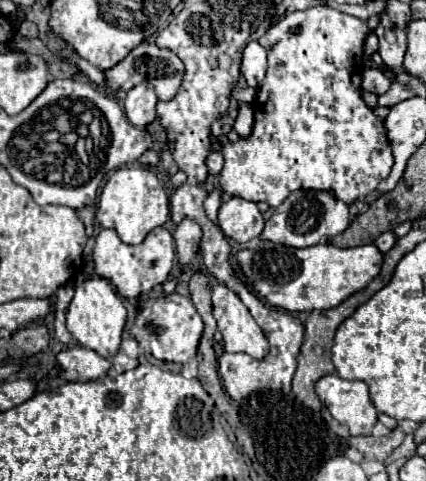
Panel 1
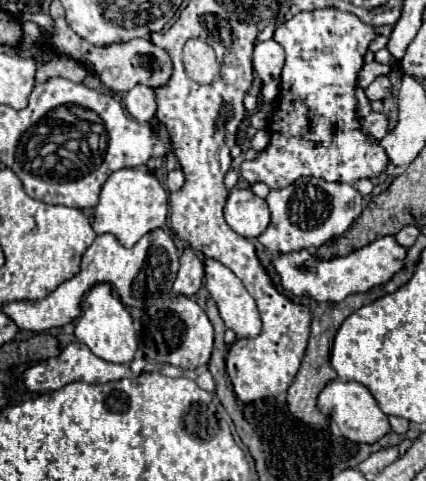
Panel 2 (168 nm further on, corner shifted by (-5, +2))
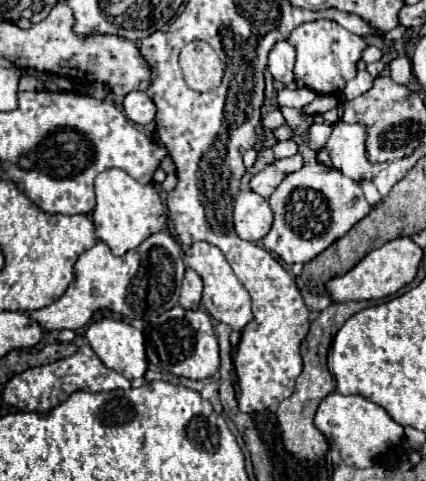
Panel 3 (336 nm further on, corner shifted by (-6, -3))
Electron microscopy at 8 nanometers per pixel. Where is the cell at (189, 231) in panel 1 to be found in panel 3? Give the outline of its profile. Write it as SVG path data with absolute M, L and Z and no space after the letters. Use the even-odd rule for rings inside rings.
M187 268L183 286L181 286L181 300L179 300L181 306L185 310L197 310L199 302L201 302L201 290L203 290L203 282L201 282L199 274L195 274L195 270Z

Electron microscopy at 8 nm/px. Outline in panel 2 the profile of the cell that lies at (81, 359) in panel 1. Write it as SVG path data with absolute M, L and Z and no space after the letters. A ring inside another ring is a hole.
M76 341L76 343L66 345L58 357L52 357L52 359L46 359L46 361L40 361L40 363L28 367L28 369L22 373L22 381L24 381L24 385L26 385L28 391L40 395L40 391L42 391L42 393L58 391L58 389L62 389L64 385L74 383L74 381L84 381L84 383L108 383L108 381L122 379L124 375L126 375L126 365L116 365L116 363L102 361L102 359L96 357L84 343Z

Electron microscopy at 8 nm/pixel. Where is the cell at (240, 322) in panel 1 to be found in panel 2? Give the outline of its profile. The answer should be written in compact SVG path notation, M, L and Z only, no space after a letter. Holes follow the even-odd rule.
M204 257L204 271L206 271L204 287L206 287L208 295L214 299L224 325L228 329L232 329L238 339L242 339L242 337L256 337L262 331L262 321L260 321L260 315L258 315L256 303L254 303L252 295L246 291L244 283L226 265L222 265L220 261L216 261L212 257Z

